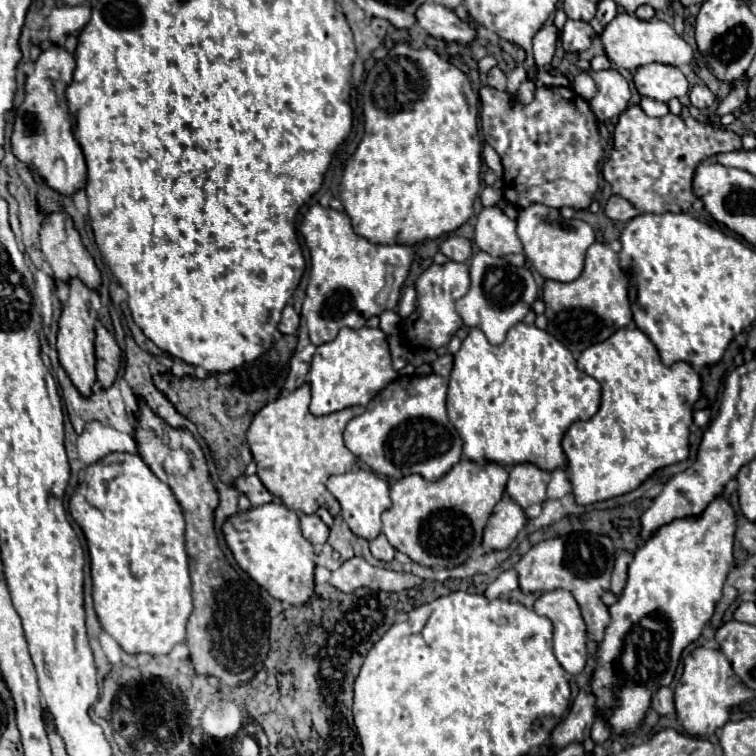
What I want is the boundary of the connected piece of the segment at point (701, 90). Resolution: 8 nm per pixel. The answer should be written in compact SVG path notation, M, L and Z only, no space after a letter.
M702 84L692 86L692 90L690 90L688 96L690 96L692 106L696 106L696 108L700 108L700 110L708 110L708 108L712 108L712 104L716 102L716 96L708 90L708 86L702 86Z

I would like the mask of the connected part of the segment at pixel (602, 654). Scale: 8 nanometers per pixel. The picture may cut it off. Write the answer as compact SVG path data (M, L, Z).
M716 496L700 516L688 516L660 526L636 550L628 568L628 584L618 602L610 606L612 622L606 628L606 636L598 648L598 664L590 680L590 690L598 700L598 716L604 716L616 734L630 734L640 726L646 710L650 708L652 692L656 692L660 686L670 686L682 650L702 634L704 624L712 618L714 606L722 598L722 586L734 560L734 532L734 508L724 496Z

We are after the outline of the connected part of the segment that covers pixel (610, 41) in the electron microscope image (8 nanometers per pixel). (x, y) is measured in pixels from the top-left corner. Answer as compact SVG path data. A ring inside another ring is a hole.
M626 12L618 14L610 24L604 26L602 34L600 34L600 42L604 48L604 54L608 56L608 60L618 66L618 68L626 68L630 72L634 72L636 68L644 66L644 64L652 64L652 62L660 62L660 64L676 64L676 66L684 66L692 62L692 48L672 30L672 26L668 26L662 20L640 20L636 16L630 16Z

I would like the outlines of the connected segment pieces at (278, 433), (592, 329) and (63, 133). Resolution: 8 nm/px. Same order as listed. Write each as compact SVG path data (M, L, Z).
M308 384L266 404L256 412L246 440L258 466L256 474L272 496L278 496L294 512L314 514L318 508L326 508L332 516L338 516L340 504L326 490L326 480L332 474L344 474L354 468L356 456L344 446L342 432L348 420L364 412L364 406L344 408L326 416L312 416L308 404Z
M592 244L586 252L586 262L582 274L572 282L554 282L544 280L542 300L546 304L548 328L546 332L560 340L574 356L578 356L584 348L606 340L616 332L616 328L624 328L632 322L630 310L630 280L628 274L620 268L616 252L612 252L606 244Z
M50 44L34 62L34 74L26 78L26 98L16 112L12 152L18 160L34 166L50 188L72 196L86 182L86 162L80 144L74 138L74 122L66 102L66 86L72 82L74 56L66 48Z

